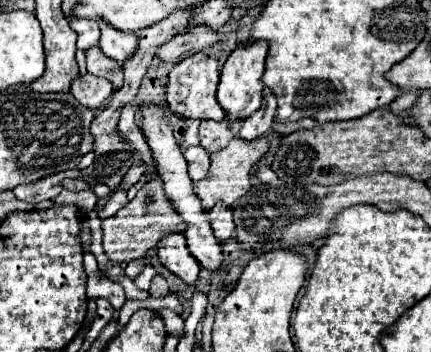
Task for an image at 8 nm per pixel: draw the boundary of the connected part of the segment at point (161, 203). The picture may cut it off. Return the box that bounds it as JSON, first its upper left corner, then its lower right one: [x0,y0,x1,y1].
[102,176,186,262]

